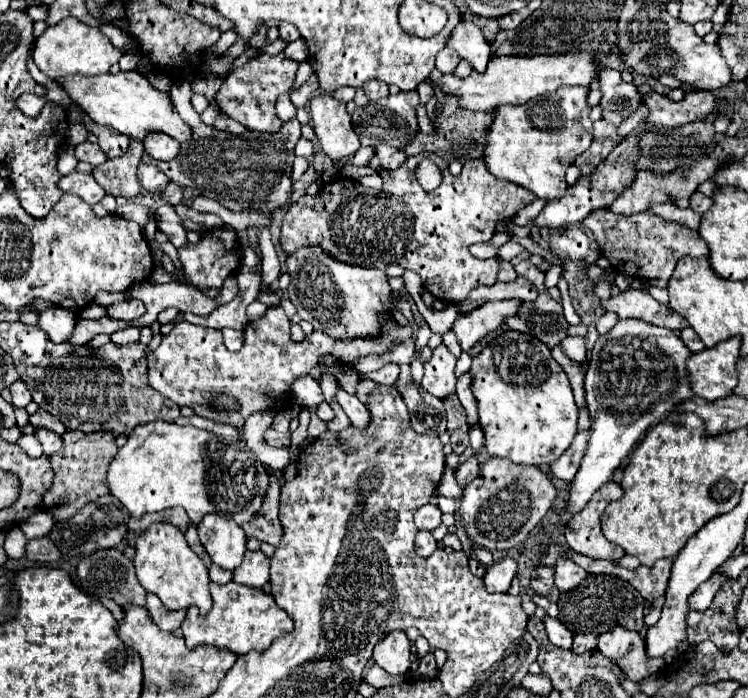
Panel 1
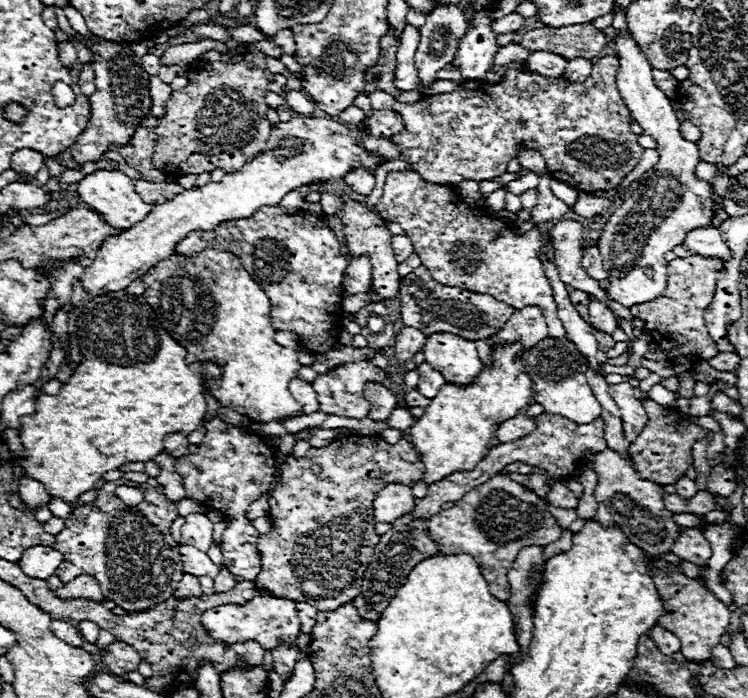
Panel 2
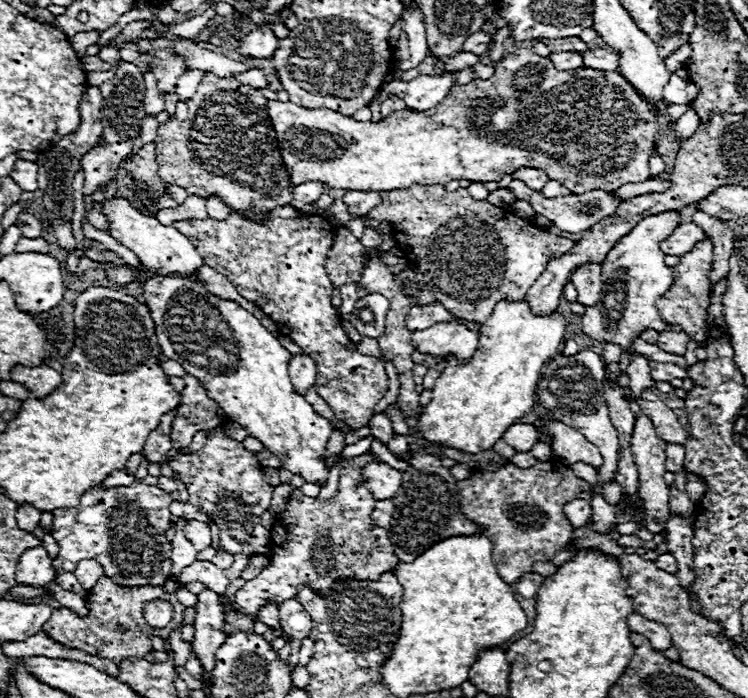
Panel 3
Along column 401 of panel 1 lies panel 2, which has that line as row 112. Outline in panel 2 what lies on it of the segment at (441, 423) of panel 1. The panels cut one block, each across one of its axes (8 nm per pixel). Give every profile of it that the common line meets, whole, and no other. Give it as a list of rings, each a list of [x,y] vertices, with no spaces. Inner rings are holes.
[[[359,94],[353,104],[364,111],[366,114],[366,126],[372,136],[376,138],[390,138],[402,130],[402,118],[392,112],[392,110],[374,110],[370,102],[366,104],[362,100],[362,94]]]

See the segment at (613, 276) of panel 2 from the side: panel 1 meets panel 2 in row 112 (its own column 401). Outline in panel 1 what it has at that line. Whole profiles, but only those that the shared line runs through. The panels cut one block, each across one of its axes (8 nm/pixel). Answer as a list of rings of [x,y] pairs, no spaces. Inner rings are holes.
[[[392,632],[376,644],[372,658],[392,676],[406,674],[410,670],[410,640],[404,632]]]

